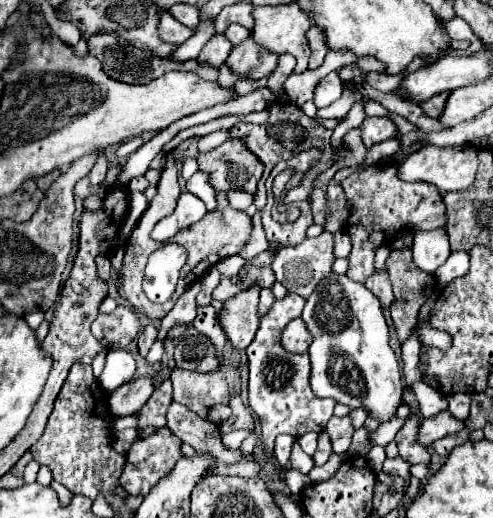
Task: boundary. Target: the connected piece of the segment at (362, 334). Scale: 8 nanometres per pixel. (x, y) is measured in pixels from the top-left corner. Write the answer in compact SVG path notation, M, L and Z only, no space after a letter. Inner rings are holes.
M329 274L307 298L303 320L313 334L313 344L309 346L313 394L339 400L339 404L353 410L365 408L369 418L381 424L395 418L397 408L403 404L403 380L397 356L389 346L389 328L381 302L373 292L345 274Z

